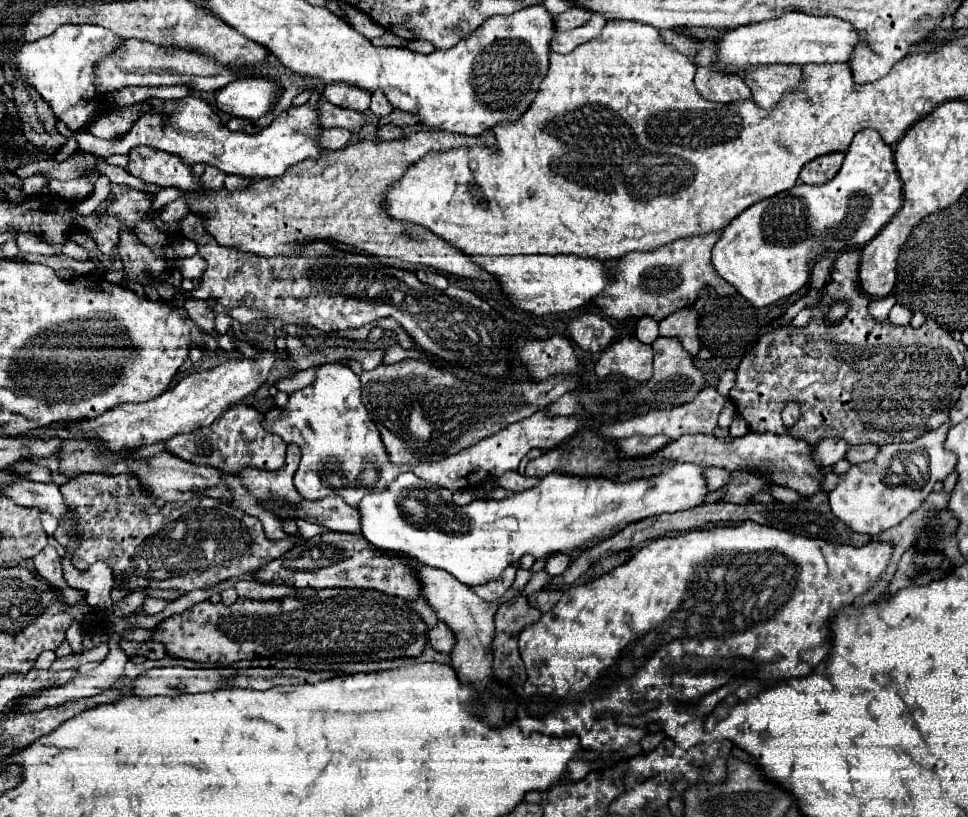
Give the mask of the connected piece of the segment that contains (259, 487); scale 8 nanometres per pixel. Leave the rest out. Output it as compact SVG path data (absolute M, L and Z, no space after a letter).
M288 444L286 460L278 472L266 472L266 470L254 470L246 468L244 472L238 474L238 478L248 486L252 496L256 500L268 500L270 496L278 500L278 506L282 502L296 504L302 500L302 496L296 492L292 484L292 476L298 470L300 462L300 450L294 444Z

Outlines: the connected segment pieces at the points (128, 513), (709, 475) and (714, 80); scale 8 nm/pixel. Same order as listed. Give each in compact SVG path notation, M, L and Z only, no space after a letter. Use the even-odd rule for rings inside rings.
M82 474L60 486L64 502L68 506L66 518L60 522L54 538L60 546L68 548L68 538L78 538L78 548L72 554L72 564L78 570L86 570L96 560L104 560L114 572L132 574L132 578L124 578L124 582L134 588L180 588L180 590L196 590L196 588L212 588L222 580L240 578L250 570L258 570L260 566L280 558L288 552L298 536L286 536L282 540L268 540L258 518L244 514L232 504L224 504L214 498L192 498L190 502L168 502L158 508L142 490L136 490L130 476L102 476L102 474Z
M707 467L704 470L709 492L716 491L730 482L730 472L716 467Z
M698 68L694 82L698 92L710 102L726 104L750 98L750 88L744 84L742 78L722 78L710 68Z

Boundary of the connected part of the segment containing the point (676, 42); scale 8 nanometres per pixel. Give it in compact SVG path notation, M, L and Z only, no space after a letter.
M660 30L662 38L672 44L680 54L684 54L690 62L694 62L694 54L698 50L698 42L696 38L690 38L690 36L682 36L682 34L676 34L674 30Z

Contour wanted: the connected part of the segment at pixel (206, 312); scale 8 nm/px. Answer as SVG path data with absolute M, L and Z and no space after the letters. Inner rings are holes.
M188 298L188 300L184 302L184 308L186 308L188 316L190 316L200 328L204 328L204 330L206 330L208 334L212 334L212 336L218 336L218 332L216 332L216 328L214 328L214 312L210 310L210 306L208 306L206 300Z

